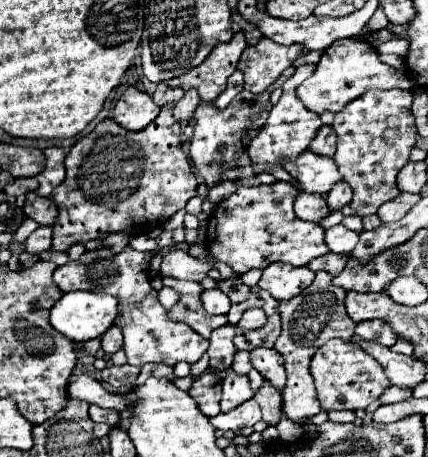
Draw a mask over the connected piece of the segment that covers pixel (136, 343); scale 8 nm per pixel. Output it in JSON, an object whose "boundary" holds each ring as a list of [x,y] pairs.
{"boundary":[[[126,246],[122,252],[114,254],[108,248],[94,252],[84,252],[76,262],[68,262],[54,272],[54,282],[62,292],[86,290],[86,292],[108,292],[118,298],[120,316],[116,326],[124,330],[124,352],[128,364],[144,366],[150,362],[162,362],[176,366],[178,362],[194,364],[208,352],[208,340],[194,334],[190,326],[182,322],[172,322],[158,302],[158,292],[150,286],[150,258],[152,252],[136,252]]]}

